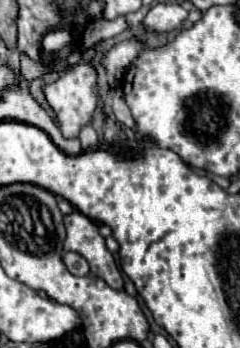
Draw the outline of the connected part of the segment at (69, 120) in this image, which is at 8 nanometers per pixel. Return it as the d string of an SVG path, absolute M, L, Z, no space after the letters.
M93 49L85 51L81 61L77 65L73 65L73 69L69 73L65 73L61 79L57 79L55 83L49 83L43 87L45 91L45 97L47 97L47 103L53 107L55 115L57 115L57 121L59 121L59 127L61 127L61 133L69 139L73 137L79 137L79 131L83 125L89 125L91 123L91 115L97 107L97 91L95 91L95 83L97 83L97 75L95 71L87 65L87 61L93 57Z

